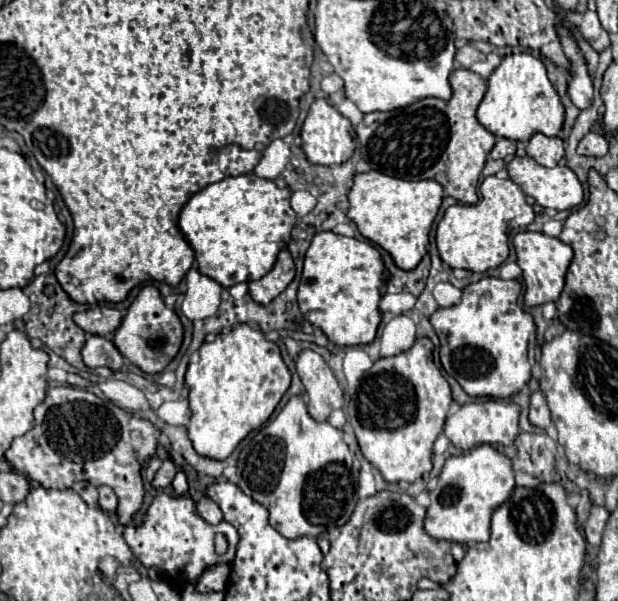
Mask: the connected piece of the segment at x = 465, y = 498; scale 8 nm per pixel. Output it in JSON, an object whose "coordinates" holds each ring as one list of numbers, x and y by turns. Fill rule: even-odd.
{"coordinates":[[478,445,472,451,448,457,438,485,430,491,432,505,424,521,424,529,434,539,446,539,454,543,488,541,490,539,490,517,498,505,504,505,514,493,514,463,510,457,496,451,492,445]]}

